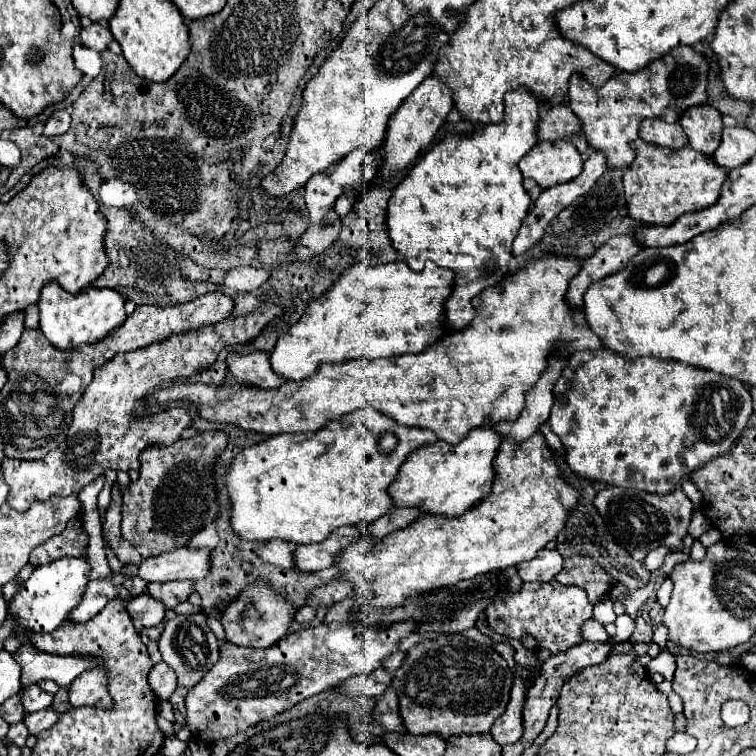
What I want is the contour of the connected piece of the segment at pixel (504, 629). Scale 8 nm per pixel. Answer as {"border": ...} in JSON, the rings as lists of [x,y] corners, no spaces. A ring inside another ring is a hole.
{"border":[[[556,579],[548,583],[524,583],[520,593],[512,593],[510,599],[496,601],[486,607],[488,625],[504,639],[522,639],[530,635],[538,641],[538,649],[548,649],[552,655],[566,651],[582,643],[582,625],[592,619],[592,605],[584,589],[574,585],[562,585]]]}

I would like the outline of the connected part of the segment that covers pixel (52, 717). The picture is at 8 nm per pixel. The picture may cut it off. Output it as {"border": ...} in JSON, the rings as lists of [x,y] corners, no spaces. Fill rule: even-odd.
{"border":[[[48,707],[44,711],[30,713],[30,715],[24,717],[24,725],[26,725],[26,729],[28,729],[30,735],[38,735],[40,731],[50,729],[56,721],[58,721],[58,713],[52,707]]]}

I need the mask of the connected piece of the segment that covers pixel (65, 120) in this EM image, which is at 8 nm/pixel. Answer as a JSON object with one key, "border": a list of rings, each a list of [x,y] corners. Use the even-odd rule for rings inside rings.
{"border":[[[56,111],[50,115],[50,119],[44,125],[44,135],[54,137],[54,135],[64,135],[70,127],[70,113],[64,111]]]}

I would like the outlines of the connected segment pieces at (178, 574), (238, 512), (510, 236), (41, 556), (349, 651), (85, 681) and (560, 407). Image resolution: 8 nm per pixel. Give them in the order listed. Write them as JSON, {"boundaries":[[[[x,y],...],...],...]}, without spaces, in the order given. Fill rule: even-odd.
{"boundaries":[[[[174,549],[172,553],[142,559],[138,565],[138,577],[146,583],[168,583],[176,579],[202,579],[208,575],[210,549]]],[[[360,409],[328,421],[326,427],[314,433],[284,433],[246,447],[230,461],[224,475],[230,503],[230,527],[246,541],[282,539],[306,545],[324,541],[332,529],[342,525],[358,525],[362,521],[372,523],[394,507],[388,485],[394,481],[398,467],[406,461],[408,453],[436,441],[438,437],[430,429],[400,427],[392,419],[378,415],[374,409]]],[[[518,89],[506,95],[506,113],[500,123],[478,127],[470,137],[448,135],[434,149],[430,149],[394,189],[388,209],[386,225],[392,247],[406,257],[412,271],[422,271],[426,261],[454,271],[452,293],[444,303],[444,329],[448,333],[460,331],[474,317],[472,299],[488,287],[498,287],[510,271],[512,241],[518,235],[522,219],[530,209],[530,197],[522,187],[522,173],[518,161],[536,145],[536,117],[542,107],[532,93]]],[[[84,513],[68,521],[64,533],[48,539],[30,555],[30,565],[48,565],[60,557],[84,557],[88,547],[88,533],[84,529]]],[[[406,619],[384,629],[354,633],[352,625],[322,623],[286,635],[272,645],[272,649],[246,649],[226,641],[220,647],[220,661],[204,675],[204,681],[200,681],[196,689],[188,691],[186,725],[206,743],[216,743],[242,733],[248,727],[294,707],[306,697],[336,687],[350,677],[376,671],[386,657],[398,651],[400,639],[408,637],[418,627],[418,621]]],[[[92,667],[80,677],[72,681],[68,687],[68,697],[72,707],[100,707],[100,709],[112,709],[112,697],[108,689],[104,689],[104,669]]],[[[608,349],[576,351],[554,389],[550,427],[560,437],[570,471],[588,481],[640,489],[654,495],[668,495],[690,473],[710,459],[732,449],[752,415],[750,391],[736,379],[726,379],[704,369],[660,361],[656,357],[628,361]]]]}

